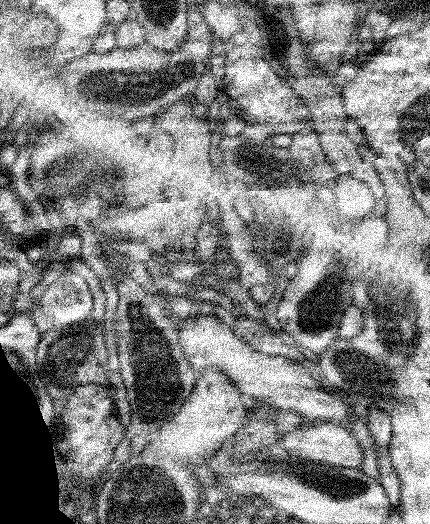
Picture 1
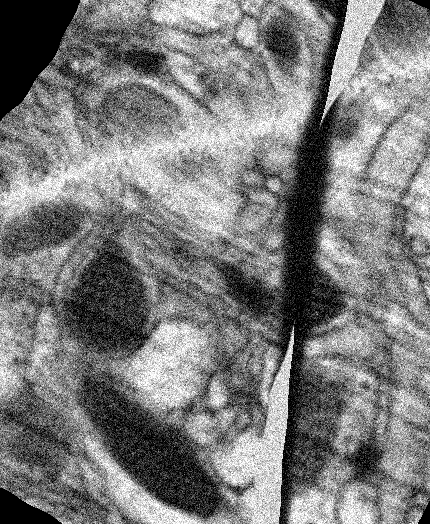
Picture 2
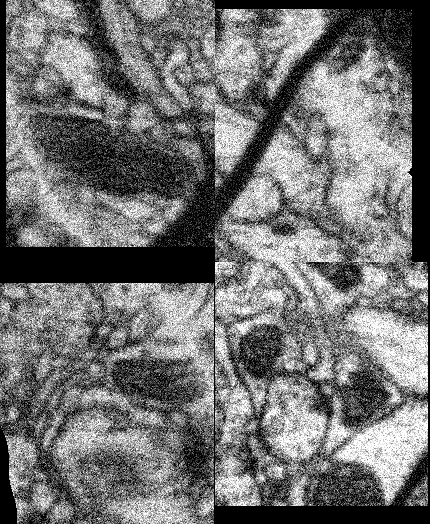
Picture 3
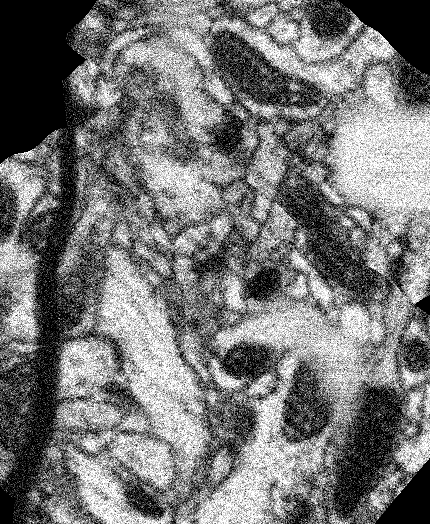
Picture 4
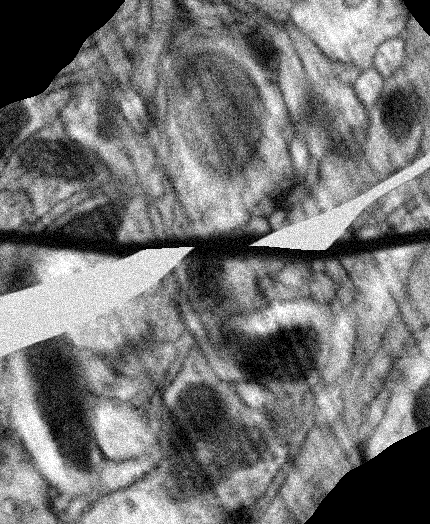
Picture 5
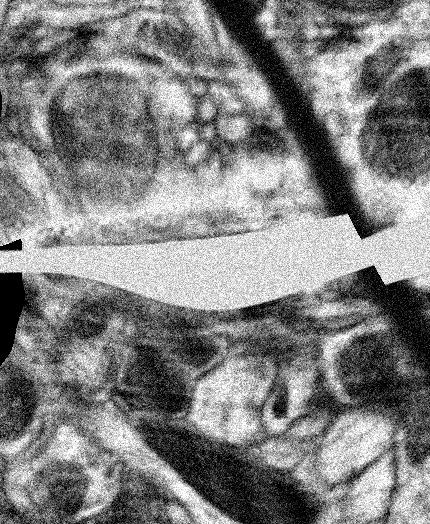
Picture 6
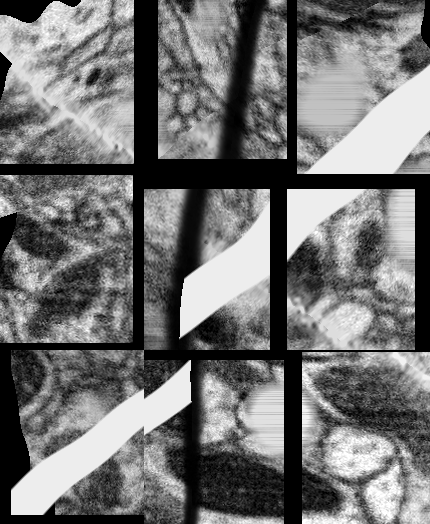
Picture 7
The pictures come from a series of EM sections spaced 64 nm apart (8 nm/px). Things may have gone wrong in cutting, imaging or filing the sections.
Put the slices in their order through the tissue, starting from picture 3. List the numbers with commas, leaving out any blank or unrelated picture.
3, 4, 1, 5, 2, 7, 6

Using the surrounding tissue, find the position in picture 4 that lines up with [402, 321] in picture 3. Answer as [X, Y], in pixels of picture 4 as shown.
[140, 268]

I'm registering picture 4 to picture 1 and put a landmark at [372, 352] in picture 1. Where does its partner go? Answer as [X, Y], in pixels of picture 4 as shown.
[266, 415]

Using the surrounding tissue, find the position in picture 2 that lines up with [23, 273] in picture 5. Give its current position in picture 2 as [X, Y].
[112, 405]

